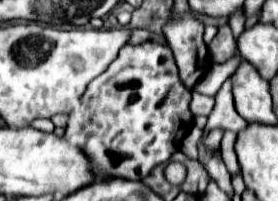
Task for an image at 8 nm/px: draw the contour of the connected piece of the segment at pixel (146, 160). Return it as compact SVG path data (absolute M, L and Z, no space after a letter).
M145 42L139 46L127 44L119 50L119 56L109 64L109 68L89 82L85 94L79 104L71 110L69 122L63 138L81 148L89 158L93 172L103 178L127 178L127 180L143 180L151 174L157 164L163 164L171 158L173 152L179 150L181 140L189 132L193 124L193 114L189 110L191 90L179 78L173 52L167 46Z

